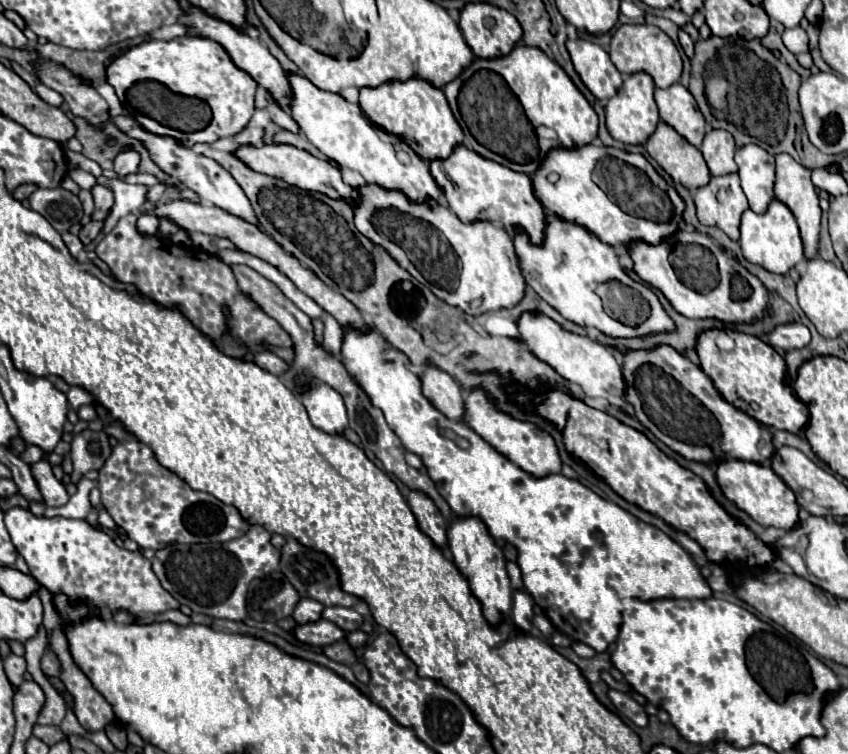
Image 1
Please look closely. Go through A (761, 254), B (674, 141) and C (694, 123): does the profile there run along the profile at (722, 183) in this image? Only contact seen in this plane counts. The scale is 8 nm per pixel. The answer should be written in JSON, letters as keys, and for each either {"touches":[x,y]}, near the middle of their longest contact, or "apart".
{"A":{"touches":[740,224]},"B":{"touches":[705,184]},"C":"apart"}

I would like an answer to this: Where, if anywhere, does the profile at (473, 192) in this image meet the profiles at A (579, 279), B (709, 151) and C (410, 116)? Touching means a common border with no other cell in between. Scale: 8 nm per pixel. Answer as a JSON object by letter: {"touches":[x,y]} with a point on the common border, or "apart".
{"A":{"touches":[529,238]},"B":"apart","C":{"touches":[446,157]}}

